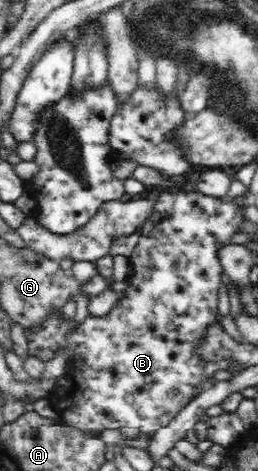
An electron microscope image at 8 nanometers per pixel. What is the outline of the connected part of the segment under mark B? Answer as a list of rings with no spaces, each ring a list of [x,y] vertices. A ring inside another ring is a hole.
[[[164,193],[160,197],[160,201],[156,203],[154,207],[154,213],[151,213],[148,221],[142,225],[139,229],[140,241],[138,245],[134,247],[134,252],[131,254],[130,260],[130,275],[128,280],[131,283],[130,290],[125,293],[125,299],[119,302],[110,313],[104,315],[104,317],[93,317],[88,315],[81,323],[76,323],[74,327],[74,319],[71,319],[64,313],[63,309],[57,311],[50,311],[49,316],[46,317],[44,324],[38,325],[38,329],[34,329],[33,332],[26,331],[24,335],[24,341],[27,344],[27,355],[39,359],[42,363],[52,361],[60,351],[68,349],[70,354],[66,359],[64,367],[64,375],[70,375],[75,377],[74,380],[67,380],[64,375],[56,380],[53,391],[50,396],[47,397],[50,407],[56,412],[57,417],[62,420],[64,425],[69,425],[74,429],[81,429],[84,433],[90,433],[94,438],[100,438],[100,435],[106,431],[106,429],[124,429],[124,427],[132,427],[132,429],[138,429],[141,434],[152,435],[158,429],[166,427],[176,415],[182,410],[190,401],[194,398],[194,389],[198,384],[202,384],[203,371],[206,367],[204,363],[195,353],[193,349],[200,343],[200,339],[204,337],[206,329],[210,323],[217,322],[218,315],[218,289],[223,268],[221,263],[218,262],[218,250],[230,243],[230,235],[234,235],[238,231],[238,225],[242,223],[242,219],[238,217],[238,209],[234,203],[224,203],[220,199],[212,199],[212,197],[196,197],[194,193]]]

